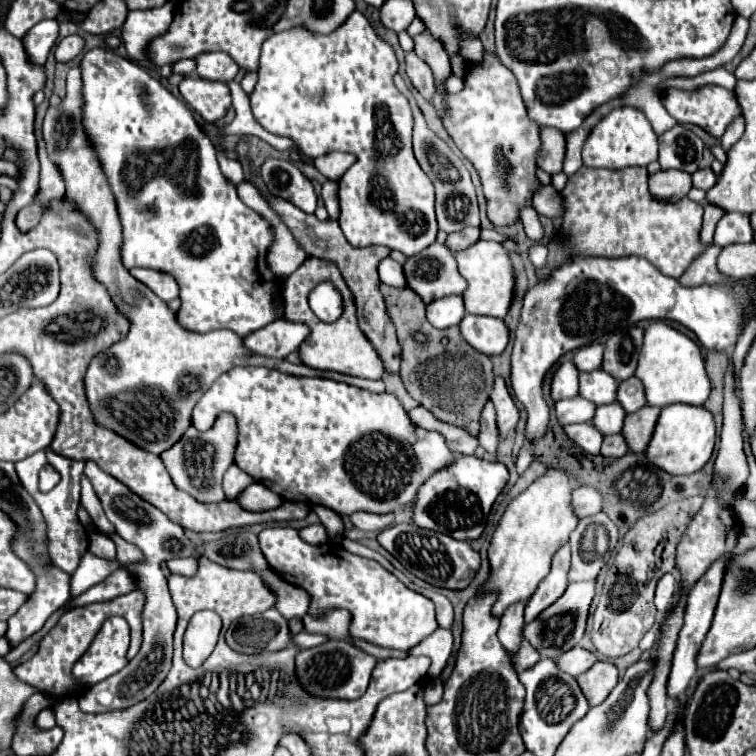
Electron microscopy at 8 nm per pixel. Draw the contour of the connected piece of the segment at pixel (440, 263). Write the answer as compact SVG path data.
M440 243L408 257L404 273L410 289L428 305L434 299L466 291L466 279L458 273L454 253Z

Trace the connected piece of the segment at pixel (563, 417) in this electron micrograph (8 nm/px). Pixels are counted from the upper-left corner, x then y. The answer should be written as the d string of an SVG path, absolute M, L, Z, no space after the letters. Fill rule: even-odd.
M580 395L572 399L562 399L556 403L556 415L558 415L560 425L592 421L594 413L596 413L596 405L592 401L586 401Z

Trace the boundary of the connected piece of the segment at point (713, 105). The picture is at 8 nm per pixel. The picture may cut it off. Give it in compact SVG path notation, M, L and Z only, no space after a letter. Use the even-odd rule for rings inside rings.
M706 85L696 93L666 89L664 105L678 123L694 123L714 137L722 137L728 123L742 115L736 95L724 87Z

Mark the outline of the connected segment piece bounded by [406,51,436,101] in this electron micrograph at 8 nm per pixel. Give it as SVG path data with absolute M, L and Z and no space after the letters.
M414 51L406 53L406 73L408 73L412 85L422 93L422 97L426 97L430 101L432 95L436 93L434 75L432 75L432 69Z

